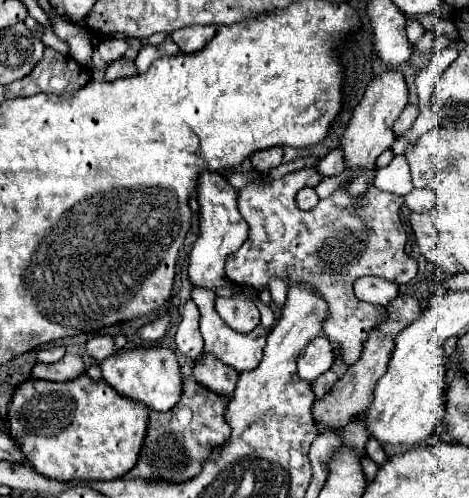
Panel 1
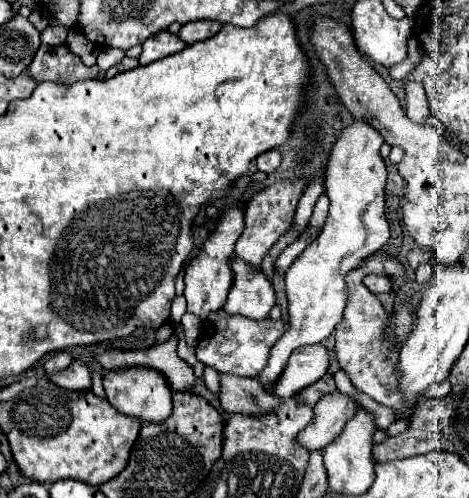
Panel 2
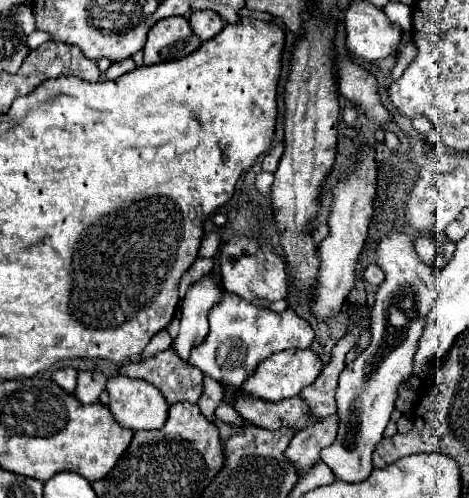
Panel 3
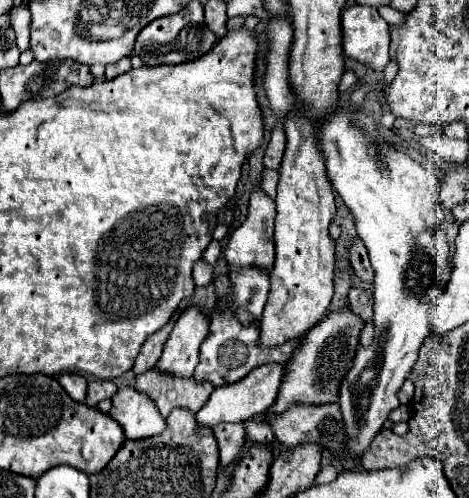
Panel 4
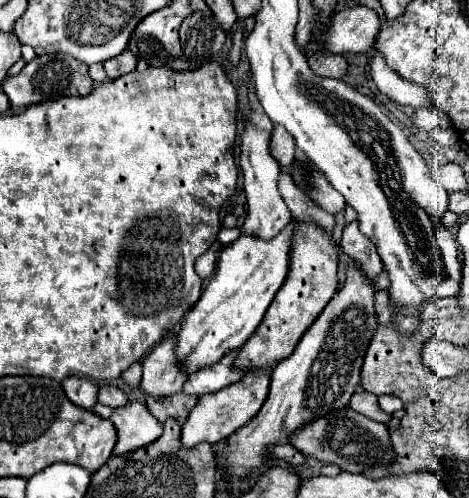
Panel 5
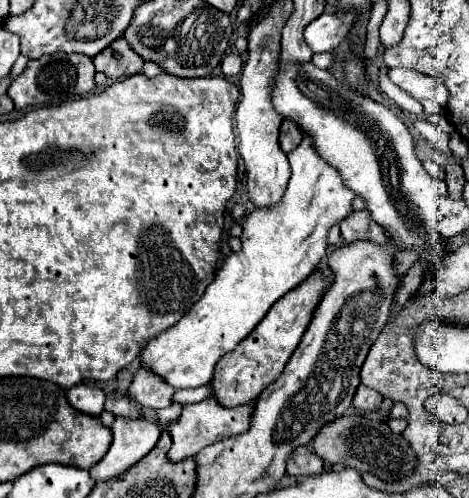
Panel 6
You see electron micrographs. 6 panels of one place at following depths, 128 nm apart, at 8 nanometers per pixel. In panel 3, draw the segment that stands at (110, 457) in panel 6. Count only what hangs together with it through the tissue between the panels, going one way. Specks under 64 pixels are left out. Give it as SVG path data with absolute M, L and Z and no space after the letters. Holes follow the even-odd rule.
M116 376L108 380L110 412L128 430L158 430L168 418L168 404L160 390L144 380Z

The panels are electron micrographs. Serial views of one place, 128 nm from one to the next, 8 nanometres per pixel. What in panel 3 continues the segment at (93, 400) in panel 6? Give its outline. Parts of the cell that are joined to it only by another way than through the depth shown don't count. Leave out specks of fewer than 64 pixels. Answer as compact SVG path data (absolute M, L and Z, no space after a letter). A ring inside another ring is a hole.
M62 368L62 370L58 370L58 372L54 372L54 376L52 376L52 380L58 384L58 386L62 386L68 394L74 394L74 388L76 388L76 370L72 370L72 368Z

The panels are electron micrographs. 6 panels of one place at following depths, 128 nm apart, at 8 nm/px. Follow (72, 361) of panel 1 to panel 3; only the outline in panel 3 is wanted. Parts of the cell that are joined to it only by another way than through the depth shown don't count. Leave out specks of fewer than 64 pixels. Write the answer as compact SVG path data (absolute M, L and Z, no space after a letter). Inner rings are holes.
M80 372L74 396L82 404L94 404L98 402L98 396L106 390L106 380L108 378L100 372Z

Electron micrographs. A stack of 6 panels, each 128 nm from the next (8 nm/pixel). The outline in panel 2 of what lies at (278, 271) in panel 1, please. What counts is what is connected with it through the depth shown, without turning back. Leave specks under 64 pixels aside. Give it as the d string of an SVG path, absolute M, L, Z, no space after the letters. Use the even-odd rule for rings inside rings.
M278 180L276 184L268 186L266 190L258 192L246 206L246 214L244 214L244 232L240 234L238 242L236 242L236 256L242 258L244 262L250 262L256 270L260 268L260 262L262 258L268 254L268 250L276 244L278 236L282 236L284 232L290 230L292 226L292 216L294 216L294 210L296 210L296 204L298 204L298 198L302 196L306 184L302 180L296 180L296 182L290 182L290 180ZM374 254L374 256L366 258L362 266L358 266L356 270L352 270L346 276L348 278L346 284L348 284L350 292L348 292L344 318L334 330L334 334L336 334L334 352L340 362L340 368L350 376L350 380L356 388L360 388L362 392L372 396L378 404L384 404L388 408L400 408L400 392L396 392L396 376L392 376L392 372L396 372L394 366L396 366L398 352L392 350L392 346L388 342L384 342L384 334L382 334L384 326L390 324L390 318L386 316L386 310L382 308L378 298L362 284L362 278L366 274L402 276L404 266L390 256Z

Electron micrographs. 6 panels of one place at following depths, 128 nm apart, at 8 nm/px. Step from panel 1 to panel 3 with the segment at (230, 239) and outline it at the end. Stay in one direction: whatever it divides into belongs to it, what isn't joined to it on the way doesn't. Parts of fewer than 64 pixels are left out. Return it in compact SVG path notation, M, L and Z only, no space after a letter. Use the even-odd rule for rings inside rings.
M204 276L186 292L180 316L180 332L170 346L182 360L188 360L190 350L208 336L208 312L216 300L220 300L220 294L222 290L212 276Z

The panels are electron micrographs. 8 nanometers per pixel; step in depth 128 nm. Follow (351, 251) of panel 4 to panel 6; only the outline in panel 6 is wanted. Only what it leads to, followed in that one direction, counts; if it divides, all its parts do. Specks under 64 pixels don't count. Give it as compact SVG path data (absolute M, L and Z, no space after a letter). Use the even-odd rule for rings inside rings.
M368 210L352 212L340 222L340 232L344 242L354 242L354 240L372 240L378 244L384 244L384 228L374 224L372 216L368 216Z

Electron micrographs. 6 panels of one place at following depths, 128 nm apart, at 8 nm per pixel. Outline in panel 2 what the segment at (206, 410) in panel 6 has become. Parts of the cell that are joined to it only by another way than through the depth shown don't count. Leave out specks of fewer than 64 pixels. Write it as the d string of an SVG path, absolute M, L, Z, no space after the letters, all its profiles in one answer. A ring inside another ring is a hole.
M322 344L300 347L288 358L286 370L280 374L280 382L272 384L272 396L288 398L302 388L320 380L328 370L328 350Z

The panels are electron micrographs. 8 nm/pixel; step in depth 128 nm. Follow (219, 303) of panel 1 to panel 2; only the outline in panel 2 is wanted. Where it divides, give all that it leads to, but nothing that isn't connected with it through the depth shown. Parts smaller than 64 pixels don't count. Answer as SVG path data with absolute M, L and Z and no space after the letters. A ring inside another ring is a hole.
M232 256L230 268L234 272L234 280L224 310L254 320L262 320L264 316L268 316L270 310L276 306L276 294L266 274L262 270L252 268L238 256Z

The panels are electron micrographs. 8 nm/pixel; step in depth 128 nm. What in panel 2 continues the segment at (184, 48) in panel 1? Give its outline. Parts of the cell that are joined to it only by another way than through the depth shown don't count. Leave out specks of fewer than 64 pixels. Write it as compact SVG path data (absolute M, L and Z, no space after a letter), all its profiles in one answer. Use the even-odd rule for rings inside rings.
M196 20L192 24L184 24L178 34L180 34L180 38L186 44L194 44L194 42L200 42L200 40L206 40L206 38L214 36L220 28L222 28L220 22L214 22L214 20Z

